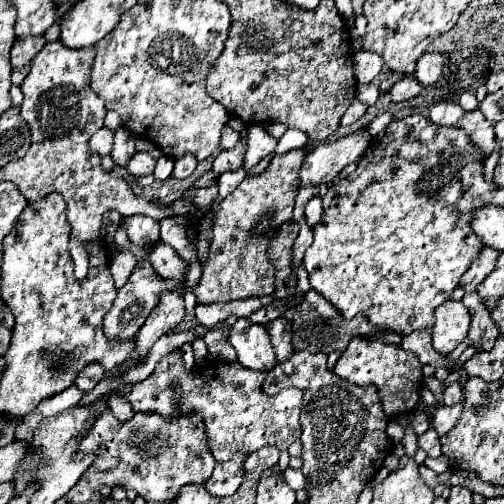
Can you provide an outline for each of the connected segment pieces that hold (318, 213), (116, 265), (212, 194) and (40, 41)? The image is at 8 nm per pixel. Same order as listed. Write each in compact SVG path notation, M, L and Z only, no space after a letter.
M320 196L312 198L312 200L306 204L306 212L304 212L304 216L306 216L306 224L308 224L310 228L314 228L314 224L318 224L318 220L322 218L322 204L320 204Z
M116 252L110 262L110 272L116 280L116 288L122 288L130 278L130 272L136 268L136 258L132 252Z
M214 184L214 186L210 186L210 188L200 188L200 190L196 190L194 202L196 202L198 208L206 208L206 206L210 206L210 204L216 200L216 196L218 196L218 184Z
M28 36L26 40L16 40L12 46L12 84L20 86L30 72L30 62L38 50L46 44L44 36Z

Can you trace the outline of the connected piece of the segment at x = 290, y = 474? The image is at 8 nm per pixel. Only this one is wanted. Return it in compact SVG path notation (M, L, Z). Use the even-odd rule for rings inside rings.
M286 468L284 480L286 480L286 484L288 484L292 490L300 490L300 488L304 488L304 484L306 484L304 474L302 474L300 470L292 470L292 468Z

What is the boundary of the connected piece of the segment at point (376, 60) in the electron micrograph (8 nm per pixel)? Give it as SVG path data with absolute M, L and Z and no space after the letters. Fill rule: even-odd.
M360 50L354 56L354 76L358 84L368 84L382 70L382 58L376 52Z

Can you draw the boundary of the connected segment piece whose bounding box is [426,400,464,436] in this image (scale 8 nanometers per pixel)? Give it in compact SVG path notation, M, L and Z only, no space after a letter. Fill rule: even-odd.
M464 400L458 402L458 404L454 404L454 406L426 408L426 412L428 412L430 418L432 418L432 428L434 428L440 436L444 436L446 432L450 432L450 430L458 424L458 420L460 420L460 416L462 416L462 408L464 408Z

